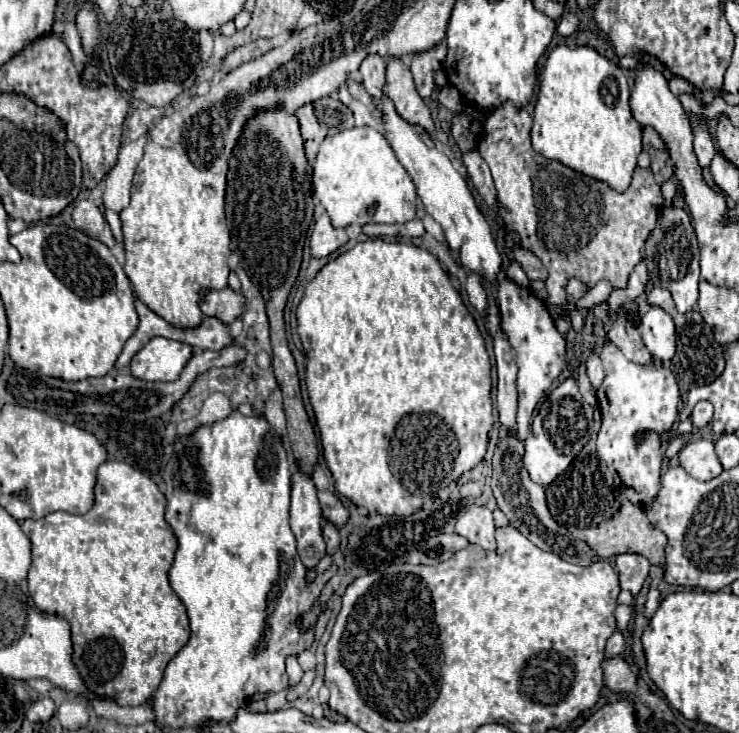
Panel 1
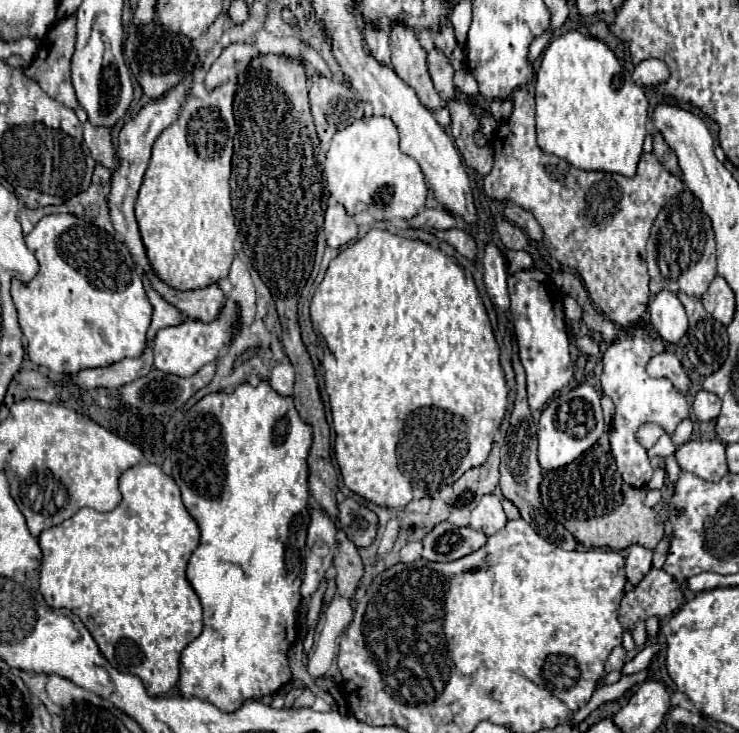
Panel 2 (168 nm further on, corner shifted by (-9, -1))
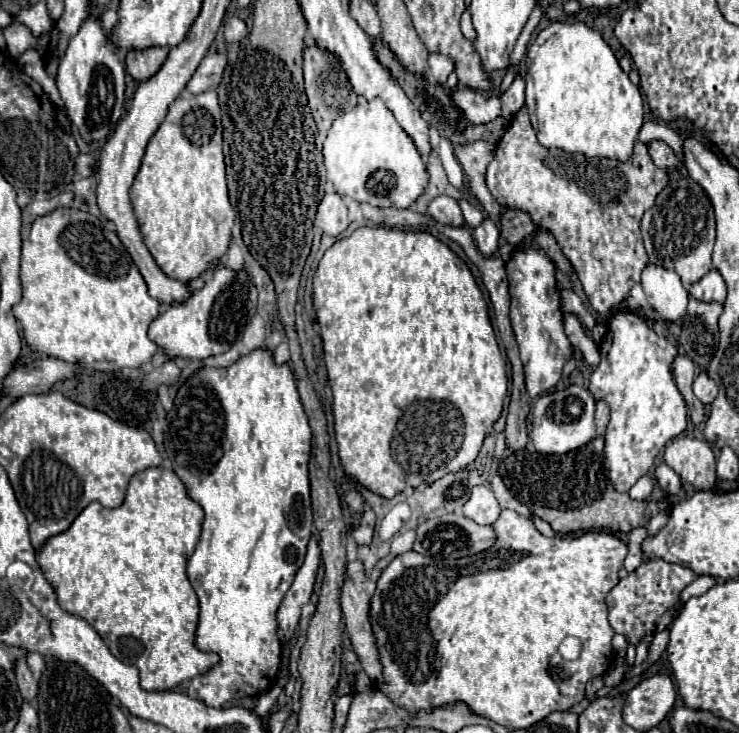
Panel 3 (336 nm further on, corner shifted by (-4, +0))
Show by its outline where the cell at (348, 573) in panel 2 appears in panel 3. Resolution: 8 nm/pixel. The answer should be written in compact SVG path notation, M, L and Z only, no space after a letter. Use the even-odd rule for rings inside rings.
M360 560L348 562L346 576L344 576L344 586L342 586L342 596L340 596L342 614L344 614L344 620L346 620L346 634L352 640L352 646L354 646L354 652L358 654L358 658L360 658L362 670L372 678L372 682L380 682L382 680L382 666L378 662L374 636L372 636L372 630L370 630L370 624L368 624L368 610L370 610L370 598L374 594L374 588L376 588L376 584L366 578L362 562Z

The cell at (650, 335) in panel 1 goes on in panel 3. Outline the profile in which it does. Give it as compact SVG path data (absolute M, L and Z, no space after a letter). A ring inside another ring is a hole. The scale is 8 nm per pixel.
M648 264L642 272L642 288L646 292L648 306L660 318L676 322L686 314L688 290L682 286L676 272Z

